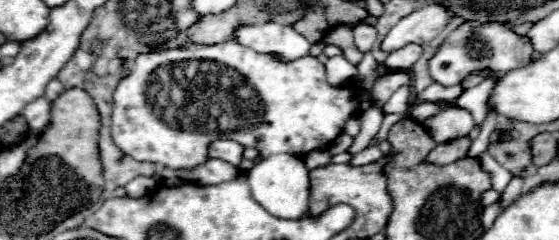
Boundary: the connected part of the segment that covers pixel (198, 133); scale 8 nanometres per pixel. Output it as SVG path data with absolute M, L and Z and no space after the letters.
M230 39L208 47L190 45L188 49L138 55L132 73L124 77L114 91L112 139L132 159L172 169L204 163L210 143L216 139L234 139L244 147L256 147L262 157L274 153L300 157L314 149L328 149L342 133L342 125L362 113L360 103L362 91L356 85L330 85L324 65L312 55L284 61L276 53L256 53L236 39Z

